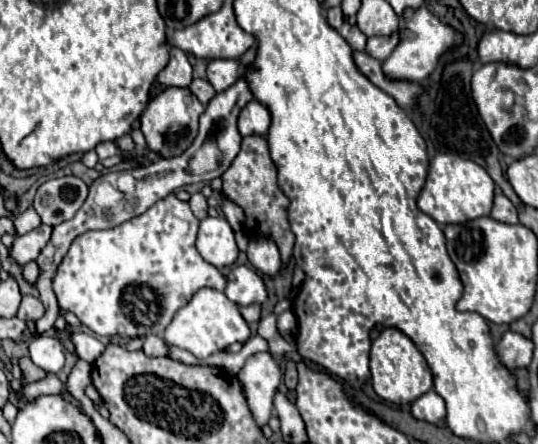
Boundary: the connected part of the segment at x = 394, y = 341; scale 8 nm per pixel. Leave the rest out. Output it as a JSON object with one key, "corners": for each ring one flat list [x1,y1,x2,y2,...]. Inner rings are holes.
{"corners":[[384,328,380,336,372,340,370,376,372,376,372,388,376,390,376,394,394,404,412,404,416,398,432,390,432,372,424,356,414,346,414,342,398,328]]}

